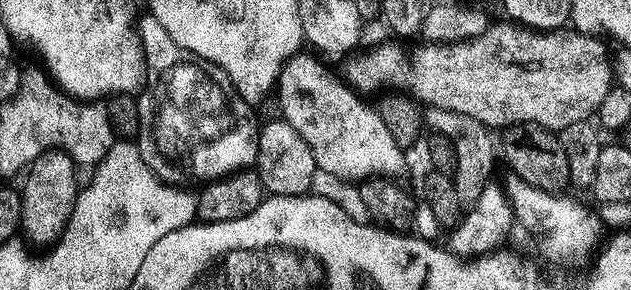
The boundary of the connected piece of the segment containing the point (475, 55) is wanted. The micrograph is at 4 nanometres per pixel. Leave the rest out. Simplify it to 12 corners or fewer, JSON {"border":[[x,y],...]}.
{"border":[[488,23],[427,42],[416,101],[488,129],[591,120],[598,35]]}

